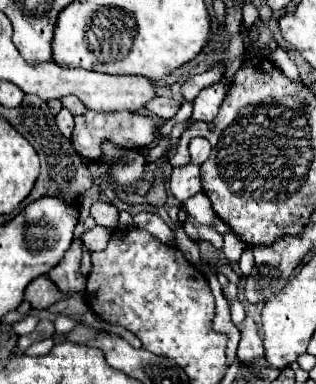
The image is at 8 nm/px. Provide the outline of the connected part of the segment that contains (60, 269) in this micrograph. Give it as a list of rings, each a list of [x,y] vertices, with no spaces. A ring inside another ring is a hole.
[[[72,242],[72,246],[68,248],[66,256],[58,262],[58,266],[54,266],[48,272],[48,278],[64,292],[84,292],[86,290],[86,276],[80,274],[80,258],[82,258],[82,250],[78,242]]]

